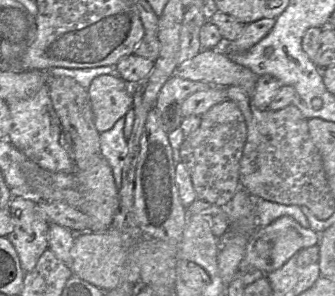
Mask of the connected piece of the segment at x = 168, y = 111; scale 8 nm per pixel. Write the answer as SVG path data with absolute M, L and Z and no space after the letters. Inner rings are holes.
M171 76L161 88L155 108L159 112L166 133L180 127L184 119L181 106L183 101L197 91L211 88L203 81L193 81L178 76Z

